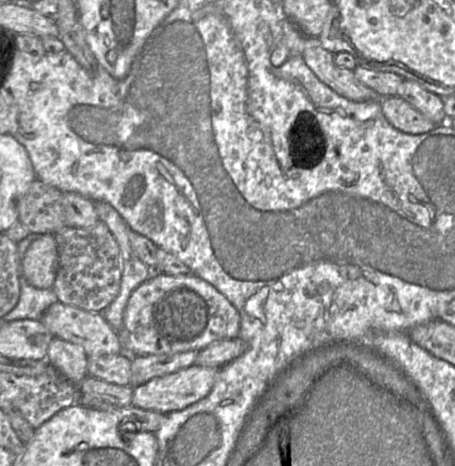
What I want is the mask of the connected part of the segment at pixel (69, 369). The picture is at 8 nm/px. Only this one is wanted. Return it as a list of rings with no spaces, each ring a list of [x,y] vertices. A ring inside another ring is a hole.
[[[54,337],[49,344],[46,359],[74,385],[79,384],[88,376],[89,357],[84,349],[77,344]]]

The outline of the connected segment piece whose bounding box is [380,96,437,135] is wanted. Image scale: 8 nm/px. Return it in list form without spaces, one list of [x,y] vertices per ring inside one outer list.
[[[399,96],[382,98],[380,104],[386,119],[402,132],[417,135],[437,127],[434,122]]]

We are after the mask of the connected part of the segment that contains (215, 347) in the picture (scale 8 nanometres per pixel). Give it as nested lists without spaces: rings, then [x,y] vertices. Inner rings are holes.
[[[239,338],[217,341],[198,352],[195,365],[220,368],[241,356],[247,350],[247,343]]]

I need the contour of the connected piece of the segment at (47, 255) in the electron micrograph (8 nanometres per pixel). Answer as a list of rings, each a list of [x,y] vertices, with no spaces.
[[[54,234],[39,235],[27,248],[21,264],[29,284],[40,289],[52,289],[59,264]]]

